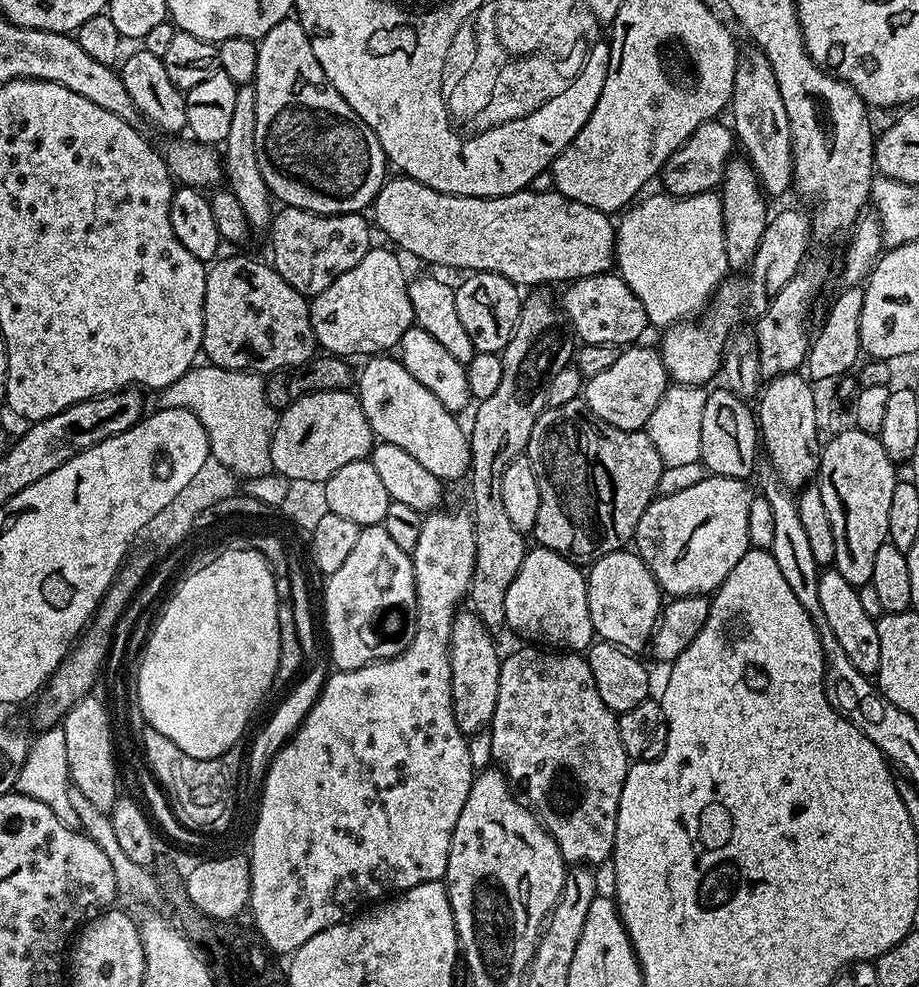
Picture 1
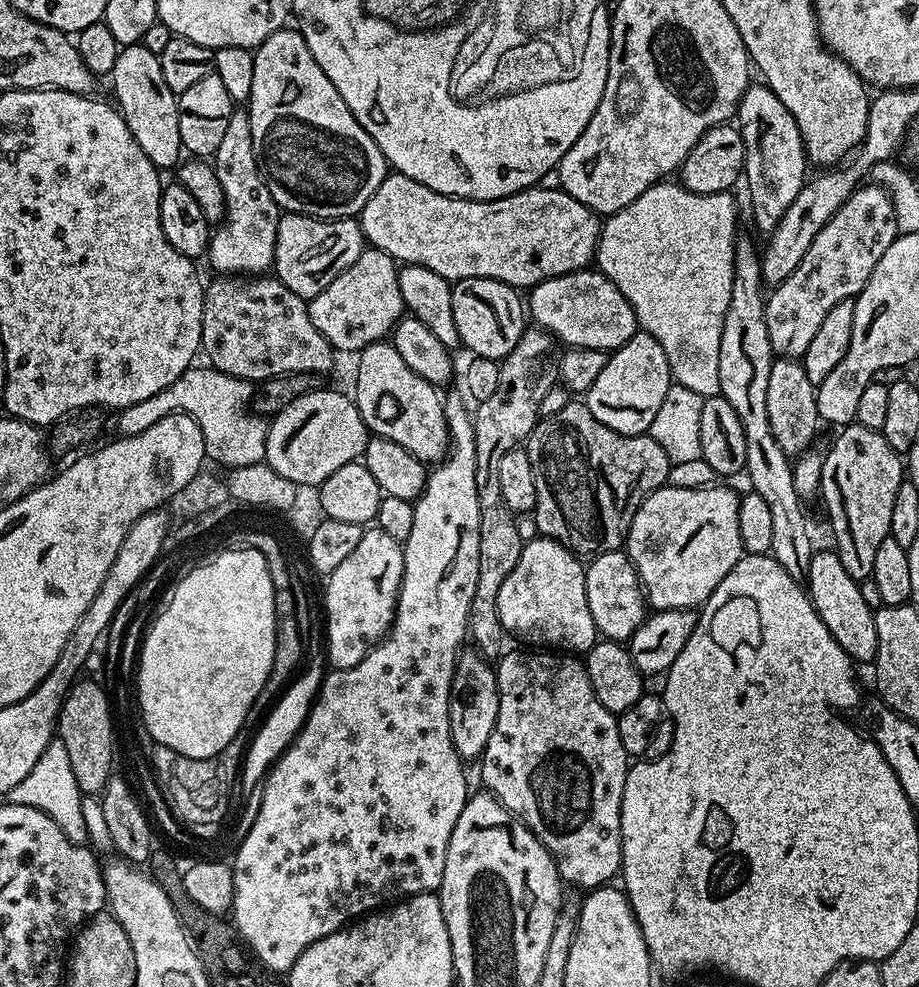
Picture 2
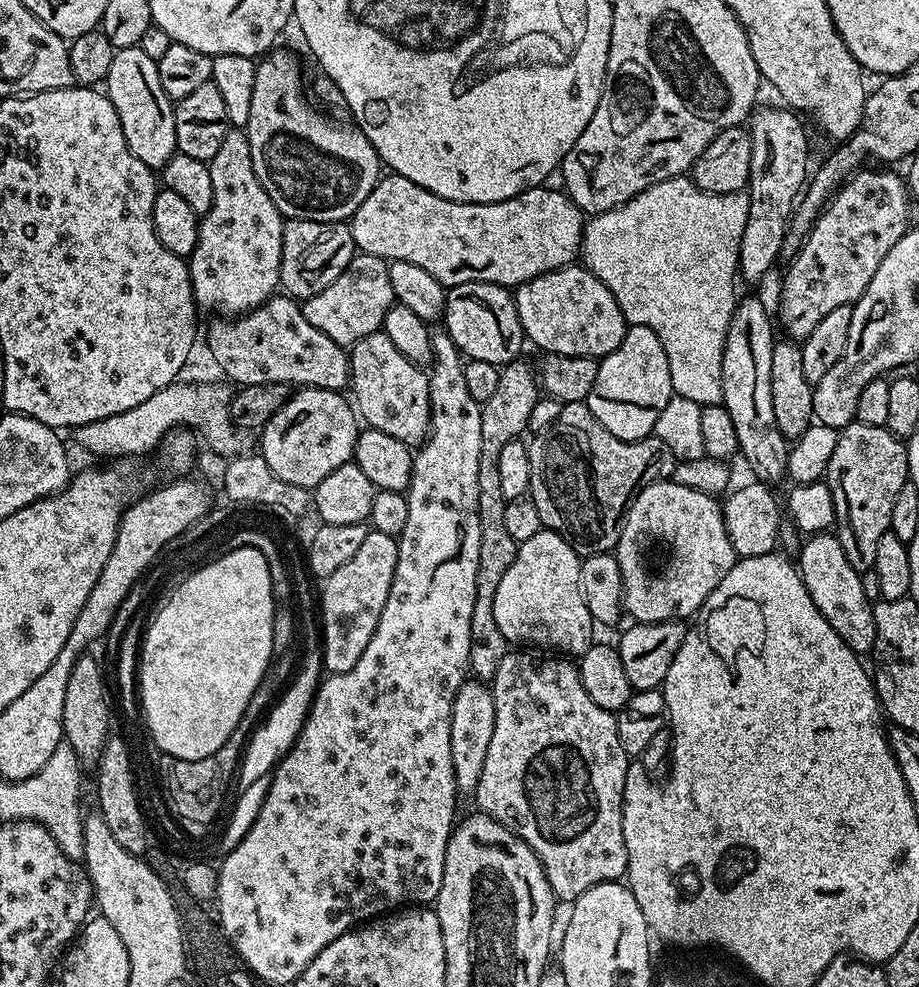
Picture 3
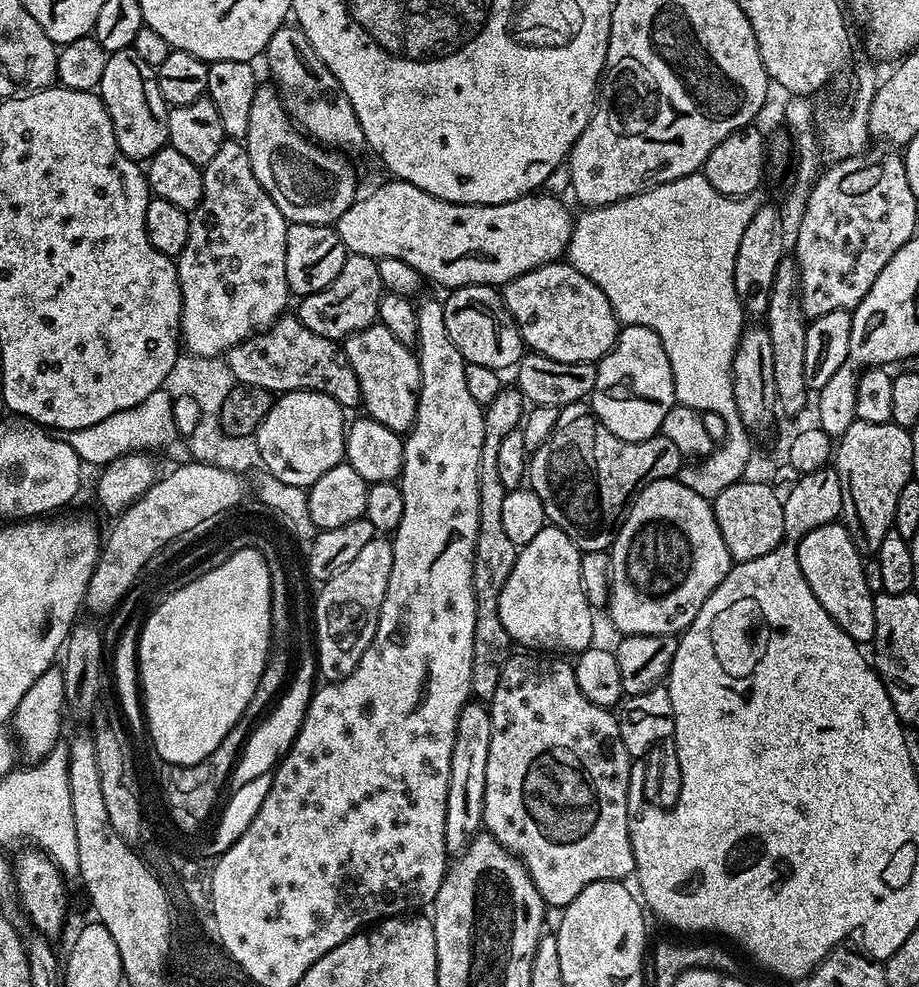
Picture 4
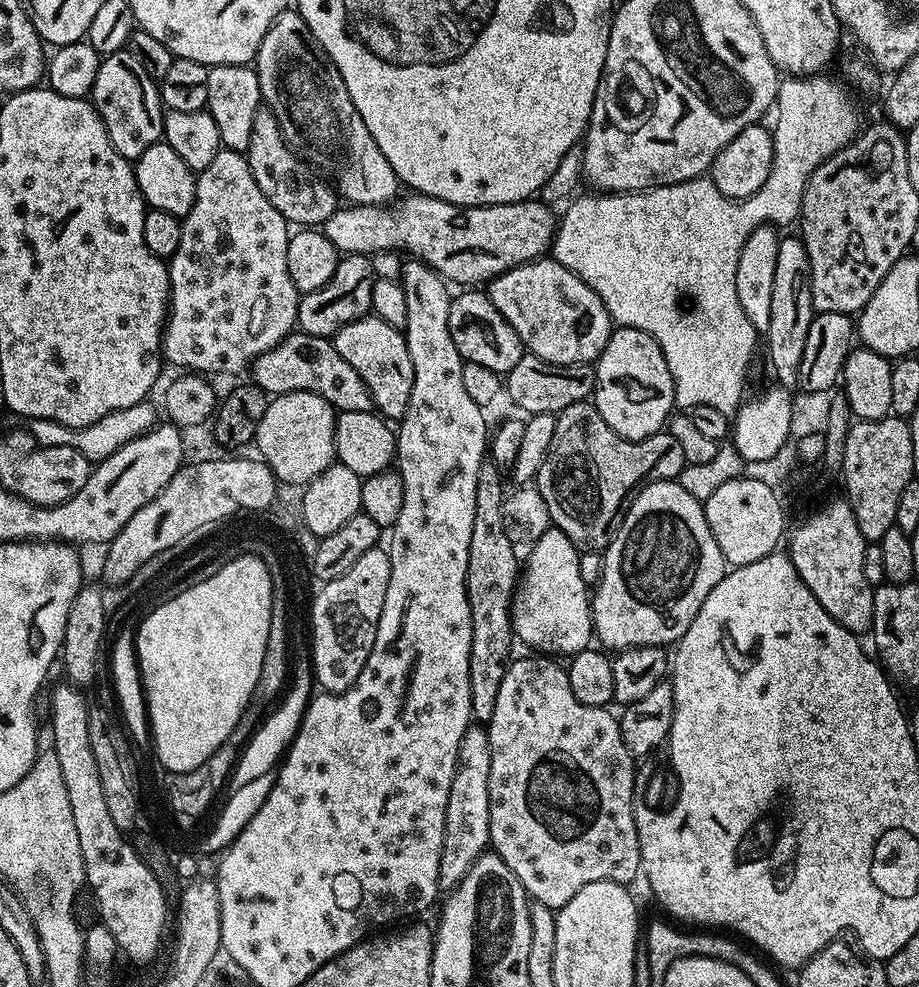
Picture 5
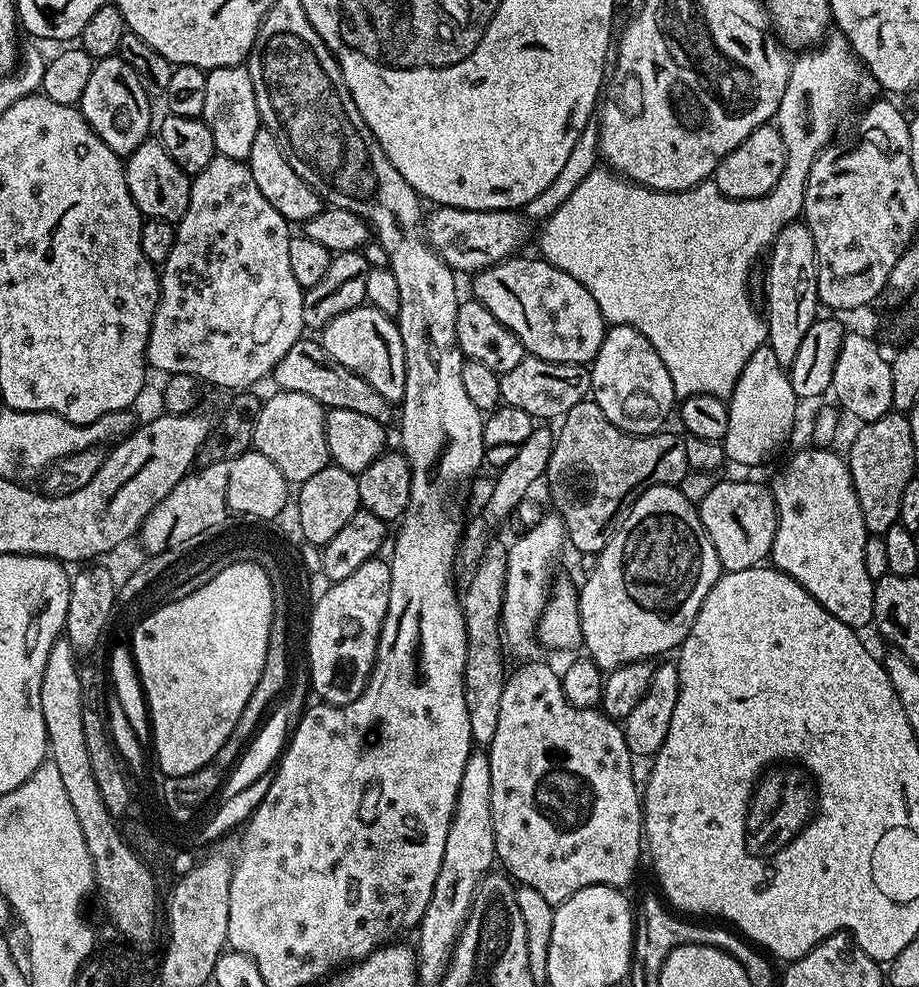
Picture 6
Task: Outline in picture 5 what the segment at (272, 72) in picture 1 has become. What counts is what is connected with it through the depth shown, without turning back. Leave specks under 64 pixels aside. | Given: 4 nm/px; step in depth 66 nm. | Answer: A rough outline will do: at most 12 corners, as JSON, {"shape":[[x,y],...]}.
{"shape":[[254,114],[246,155],[262,194],[296,226],[322,226],[338,193]]}

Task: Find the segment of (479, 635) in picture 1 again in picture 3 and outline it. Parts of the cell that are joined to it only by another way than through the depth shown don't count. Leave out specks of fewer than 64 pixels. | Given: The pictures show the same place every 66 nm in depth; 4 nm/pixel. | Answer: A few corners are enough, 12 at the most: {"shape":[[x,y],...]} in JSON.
{"shape":[[483,680],[454,694],[450,762],[471,797],[494,734],[494,698]]}

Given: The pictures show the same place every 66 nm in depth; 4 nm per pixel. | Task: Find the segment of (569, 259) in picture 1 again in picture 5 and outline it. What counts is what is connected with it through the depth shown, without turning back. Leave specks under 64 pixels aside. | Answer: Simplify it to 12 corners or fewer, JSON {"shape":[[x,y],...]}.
{"shape":[[423,194],[337,207],[341,254],[399,250],[453,285],[539,260],[539,198],[465,206]]}

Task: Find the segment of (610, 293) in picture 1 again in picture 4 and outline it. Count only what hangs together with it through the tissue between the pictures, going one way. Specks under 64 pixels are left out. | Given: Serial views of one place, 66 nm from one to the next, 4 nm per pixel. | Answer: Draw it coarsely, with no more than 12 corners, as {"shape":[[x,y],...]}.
{"shape":[[571,264],[503,285],[525,345],[597,363],[620,323]]}

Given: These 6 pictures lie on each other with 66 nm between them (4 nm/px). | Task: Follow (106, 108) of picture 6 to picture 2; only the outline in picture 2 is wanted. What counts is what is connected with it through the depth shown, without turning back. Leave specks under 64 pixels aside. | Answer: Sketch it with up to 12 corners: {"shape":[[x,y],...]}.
{"shape":[[121,47],[115,107],[155,168],[182,156],[159,55]]}

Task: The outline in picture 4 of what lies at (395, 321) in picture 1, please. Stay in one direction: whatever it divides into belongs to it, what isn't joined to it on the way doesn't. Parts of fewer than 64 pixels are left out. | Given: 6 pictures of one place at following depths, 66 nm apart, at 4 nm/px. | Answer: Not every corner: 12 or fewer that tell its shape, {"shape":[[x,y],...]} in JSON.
{"shape":[[349,255],[299,301],[306,330],[343,342],[377,323],[377,261]]}

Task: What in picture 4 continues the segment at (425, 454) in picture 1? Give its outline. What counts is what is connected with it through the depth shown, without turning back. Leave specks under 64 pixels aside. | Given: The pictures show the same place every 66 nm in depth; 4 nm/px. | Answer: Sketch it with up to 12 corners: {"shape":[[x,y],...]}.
{"shape":[[379,322],[342,347],[363,411],[407,433],[416,417],[415,351]]}

